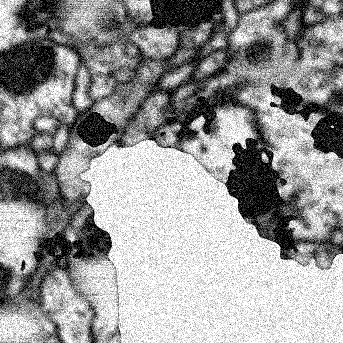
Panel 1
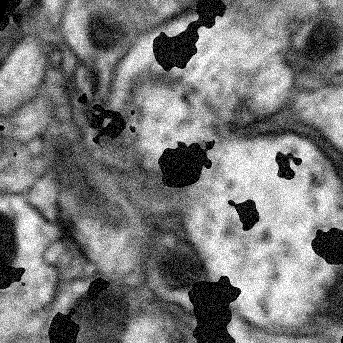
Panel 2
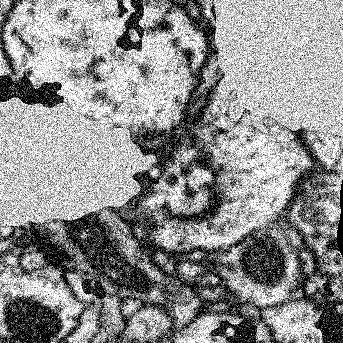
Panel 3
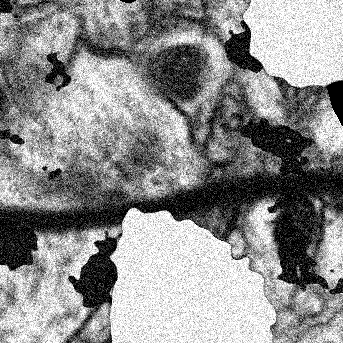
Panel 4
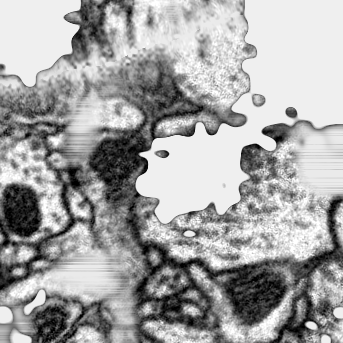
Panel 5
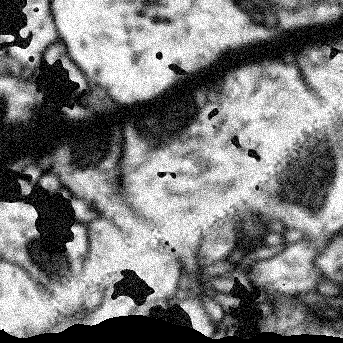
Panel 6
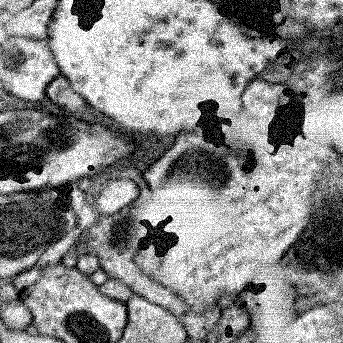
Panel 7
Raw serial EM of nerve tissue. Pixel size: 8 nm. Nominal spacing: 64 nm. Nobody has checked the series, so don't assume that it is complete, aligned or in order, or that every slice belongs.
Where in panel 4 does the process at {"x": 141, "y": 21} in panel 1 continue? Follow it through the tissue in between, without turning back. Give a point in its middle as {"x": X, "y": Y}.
{"x": 265, "y": 95}

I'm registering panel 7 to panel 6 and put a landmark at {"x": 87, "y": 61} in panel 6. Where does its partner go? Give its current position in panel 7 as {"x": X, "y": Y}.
{"x": 91, "y": 92}

